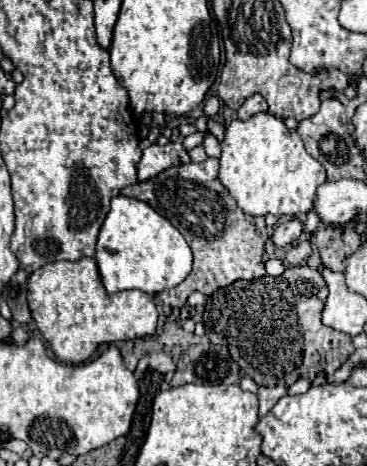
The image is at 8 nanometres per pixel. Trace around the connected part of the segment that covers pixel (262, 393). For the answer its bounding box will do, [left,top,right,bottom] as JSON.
[257,384,287,416]

